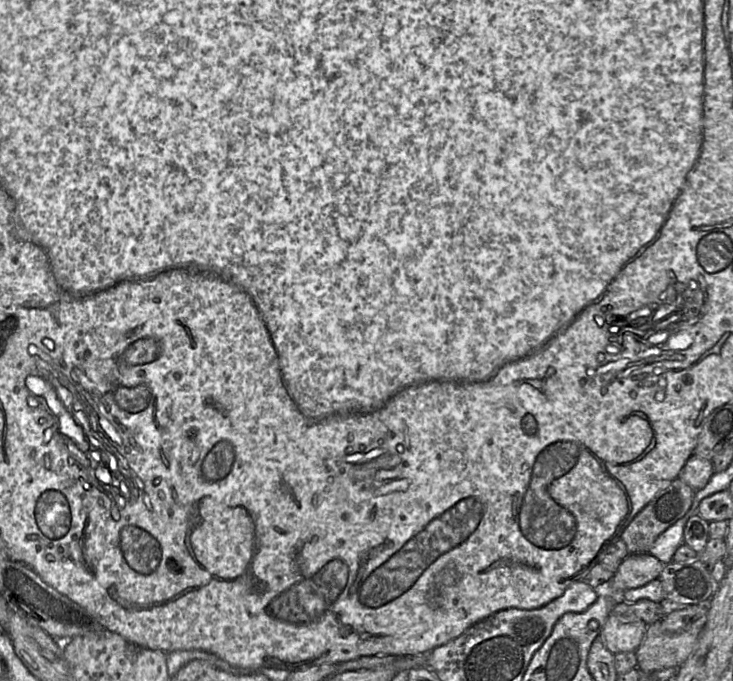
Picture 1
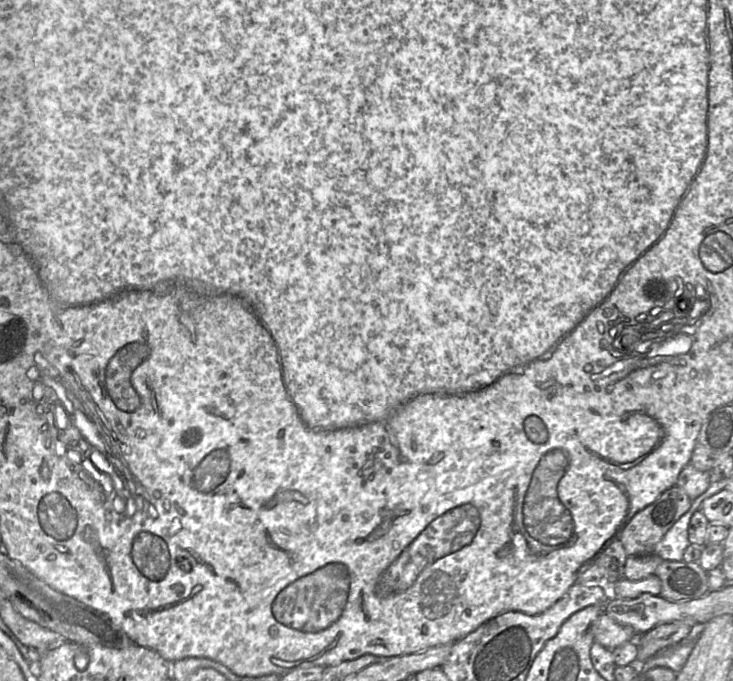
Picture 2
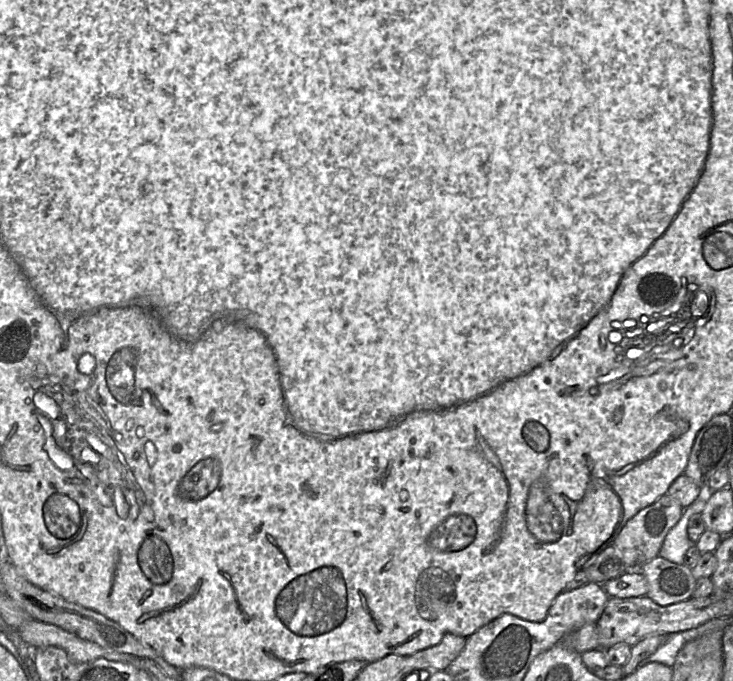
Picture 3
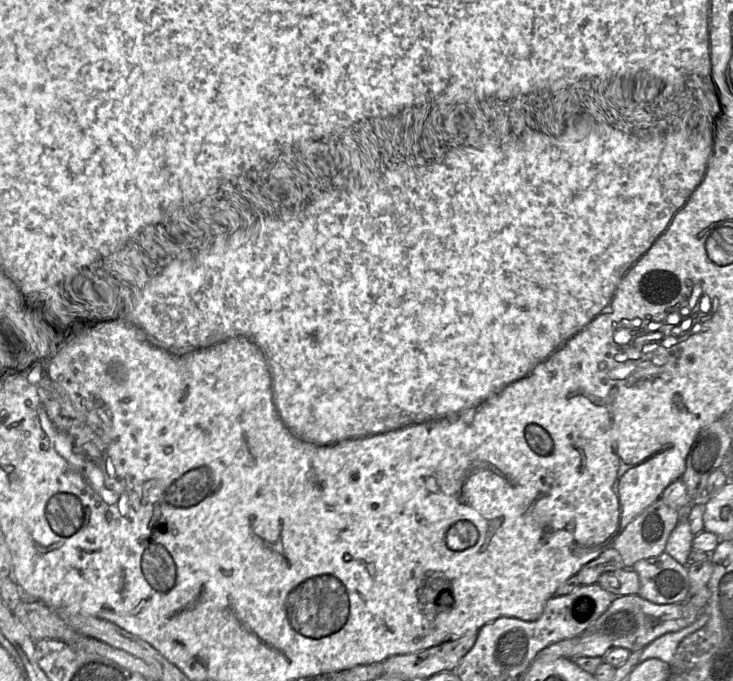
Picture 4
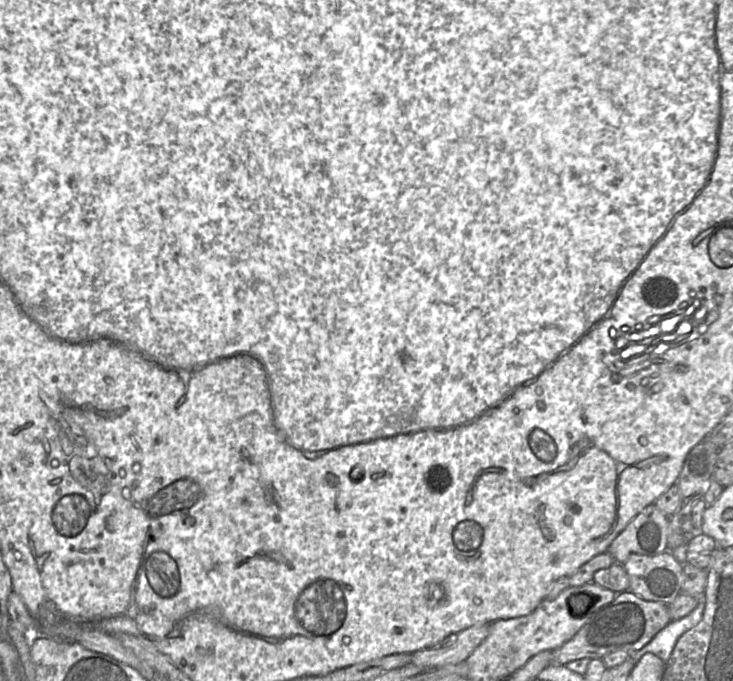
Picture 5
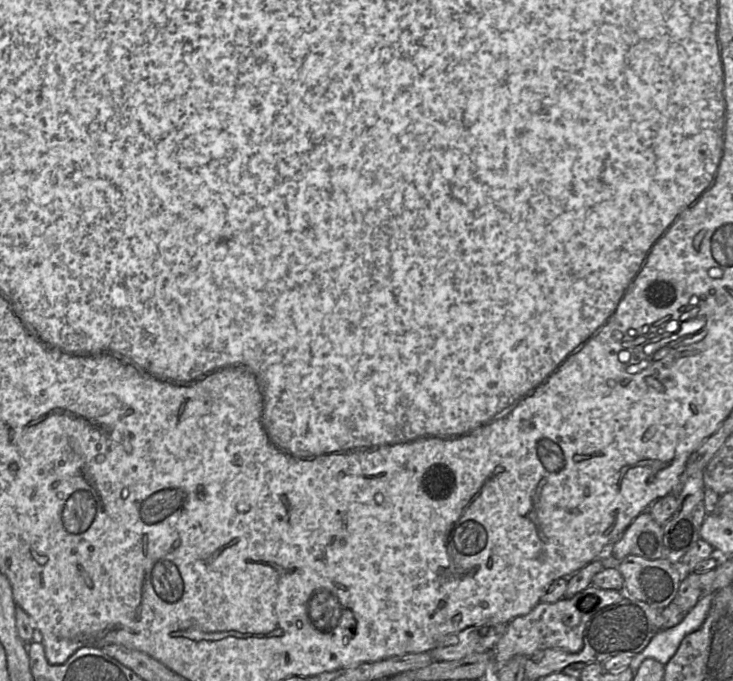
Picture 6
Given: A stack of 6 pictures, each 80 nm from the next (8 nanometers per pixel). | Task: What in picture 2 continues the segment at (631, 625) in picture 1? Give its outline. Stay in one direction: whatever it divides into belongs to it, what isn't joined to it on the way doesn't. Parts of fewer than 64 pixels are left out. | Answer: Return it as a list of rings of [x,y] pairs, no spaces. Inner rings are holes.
[[[606,613],[600,614],[594,621],[592,633],[594,642],[610,651],[625,642],[635,641],[639,637],[631,626],[615,622]]]

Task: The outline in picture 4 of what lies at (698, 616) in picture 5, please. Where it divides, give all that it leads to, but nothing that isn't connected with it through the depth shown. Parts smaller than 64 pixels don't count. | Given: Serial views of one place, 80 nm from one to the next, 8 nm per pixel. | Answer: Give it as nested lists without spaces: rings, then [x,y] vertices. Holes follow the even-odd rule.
[[[702,611],[699,617],[687,627],[678,631],[668,632],[656,638],[641,650],[640,662],[649,658],[658,658],[670,664],[674,658],[680,642],[688,635],[694,633],[708,621],[708,615]]]

